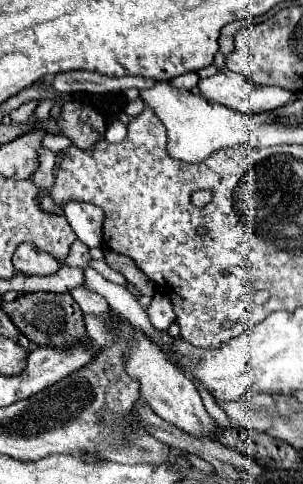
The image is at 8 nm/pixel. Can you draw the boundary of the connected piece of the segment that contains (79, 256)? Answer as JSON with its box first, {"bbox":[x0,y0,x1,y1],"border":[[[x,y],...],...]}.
{"bbox":[63,239,91,269],"border":[[[77,239],[77,241],[71,245],[71,253],[69,253],[69,257],[67,257],[67,261],[65,261],[63,265],[71,265],[71,267],[75,265],[75,267],[85,269],[85,267],[89,267],[89,259],[91,259],[89,247]]]}

